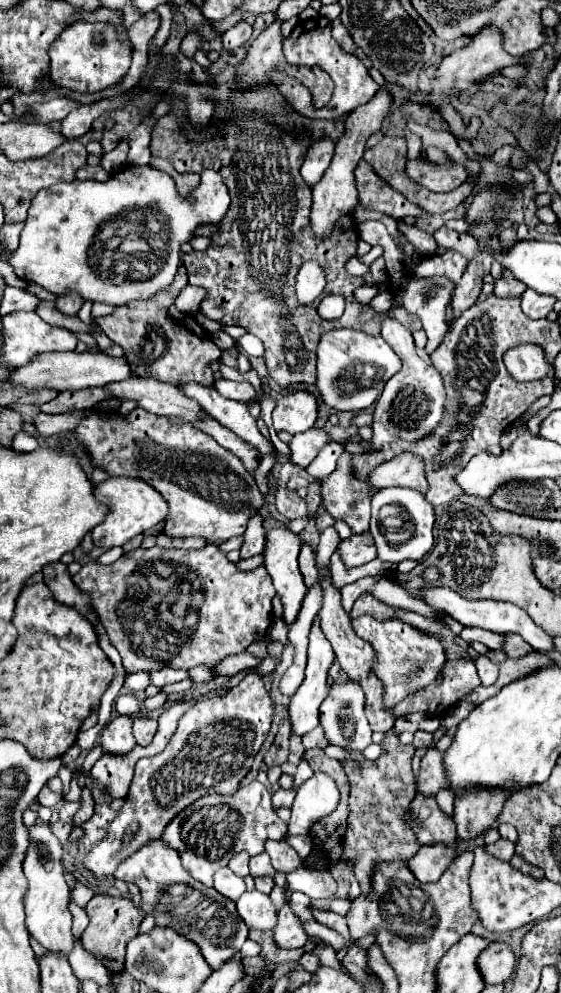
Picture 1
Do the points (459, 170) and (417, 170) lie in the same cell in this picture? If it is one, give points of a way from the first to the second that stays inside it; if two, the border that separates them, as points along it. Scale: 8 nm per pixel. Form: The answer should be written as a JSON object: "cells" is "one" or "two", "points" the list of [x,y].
{"cells":"one","points":[[438,174]]}

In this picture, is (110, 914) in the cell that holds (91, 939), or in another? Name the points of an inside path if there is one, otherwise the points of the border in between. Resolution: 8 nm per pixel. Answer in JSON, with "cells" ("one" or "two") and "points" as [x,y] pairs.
{"cells":"one","points":[[100,927]]}

